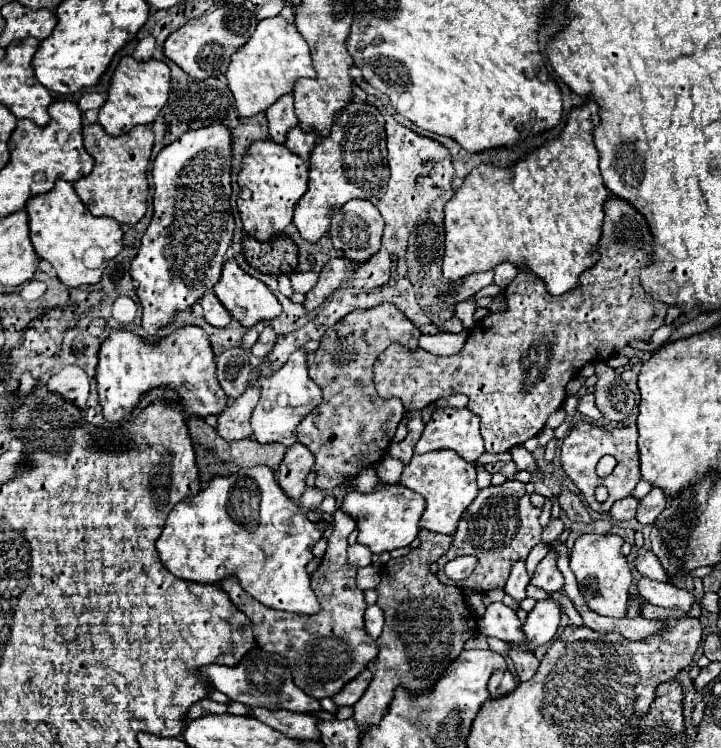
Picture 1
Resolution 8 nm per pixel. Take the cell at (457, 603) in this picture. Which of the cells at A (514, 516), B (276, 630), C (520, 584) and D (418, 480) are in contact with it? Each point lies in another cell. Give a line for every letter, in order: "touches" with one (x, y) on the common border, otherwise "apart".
A: touches (448, 584)
B: touches (376, 654)
C: apart
D: touches (435, 531)

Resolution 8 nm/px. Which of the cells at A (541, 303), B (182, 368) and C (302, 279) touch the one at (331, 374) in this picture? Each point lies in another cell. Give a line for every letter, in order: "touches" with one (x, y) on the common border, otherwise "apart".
A: touches (376, 360)
B: apart
C: apart

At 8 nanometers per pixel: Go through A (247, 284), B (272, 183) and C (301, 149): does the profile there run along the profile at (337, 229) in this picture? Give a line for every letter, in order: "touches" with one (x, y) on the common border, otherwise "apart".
A: apart
B: apart
C: apart

